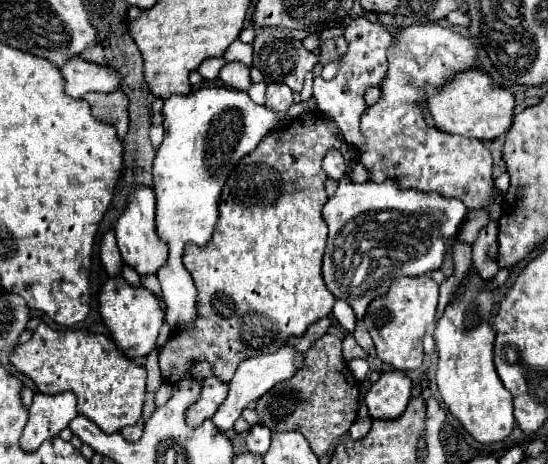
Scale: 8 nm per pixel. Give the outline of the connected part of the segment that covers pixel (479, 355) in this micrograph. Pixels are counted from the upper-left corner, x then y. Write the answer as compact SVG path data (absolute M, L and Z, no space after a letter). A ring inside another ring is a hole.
M471 270L455 300L445 308L435 324L435 344L439 352L437 386L449 412L459 418L463 428L481 444L503 442L509 438L513 418L513 396L501 384L493 364L495 332L489 326L499 294L485 290L485 280Z

